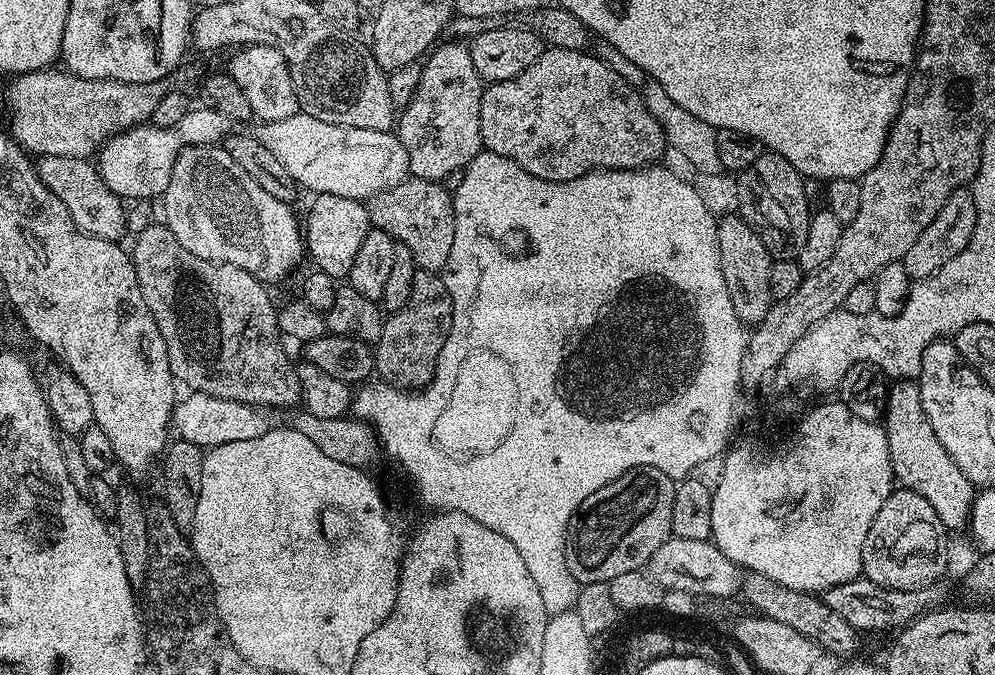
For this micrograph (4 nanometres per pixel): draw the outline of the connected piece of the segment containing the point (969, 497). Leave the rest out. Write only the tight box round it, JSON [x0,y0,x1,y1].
[882,378,974,529]

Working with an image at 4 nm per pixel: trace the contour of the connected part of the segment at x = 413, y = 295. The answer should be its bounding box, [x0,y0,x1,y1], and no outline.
[375,270,452,390]

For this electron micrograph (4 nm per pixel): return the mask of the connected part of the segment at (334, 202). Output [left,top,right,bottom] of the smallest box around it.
[302,194,370,278]

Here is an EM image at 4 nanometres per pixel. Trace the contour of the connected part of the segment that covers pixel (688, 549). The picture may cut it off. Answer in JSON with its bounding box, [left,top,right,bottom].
[646,536,738,598]

